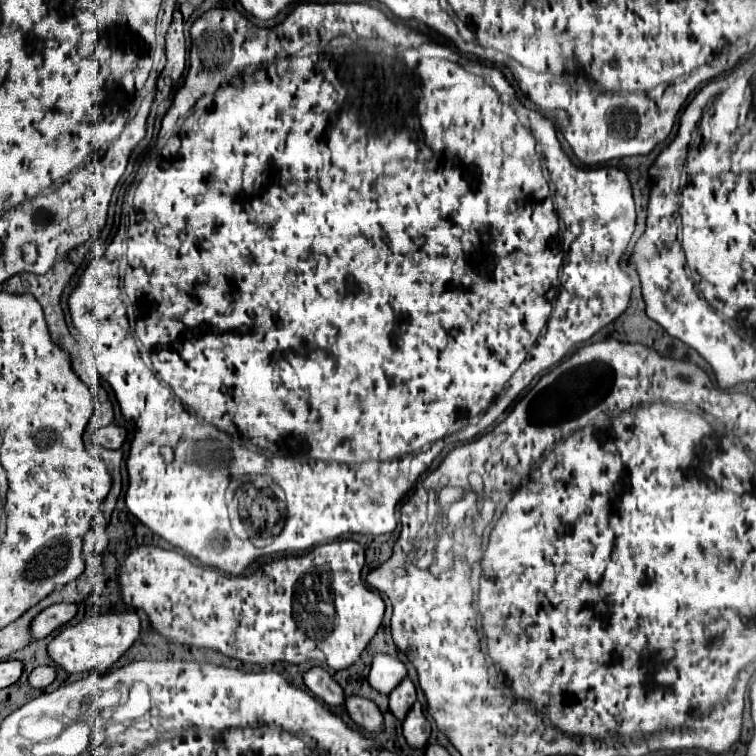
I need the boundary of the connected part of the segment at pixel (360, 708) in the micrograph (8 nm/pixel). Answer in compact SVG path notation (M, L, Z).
M351 695L345 699L345 707L347 707L347 713L349 717L361 725L361 729L365 733L377 733L377 731L383 731L383 717L381 717L381 711L379 707L365 699L365 697L359 697L359 695Z

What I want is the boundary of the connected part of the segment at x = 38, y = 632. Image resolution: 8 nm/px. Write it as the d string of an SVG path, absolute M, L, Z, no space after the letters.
M57 603L53 607L47 607L41 611L33 623L31 623L31 633L35 639L43 639L51 635L57 627L69 623L77 615L77 605L75 603Z

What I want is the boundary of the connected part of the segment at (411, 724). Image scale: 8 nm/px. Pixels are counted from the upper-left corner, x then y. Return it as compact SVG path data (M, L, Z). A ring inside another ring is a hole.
M419 701L413 703L413 707L409 709L409 713L403 721L403 735L411 747L425 747L425 743L431 735L431 723L425 717Z

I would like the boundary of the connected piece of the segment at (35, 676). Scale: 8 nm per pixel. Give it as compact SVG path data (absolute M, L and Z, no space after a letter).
M41 665L41 667L33 669L33 673L29 675L29 683L31 683L33 687L37 687L37 689L43 689L43 687L51 685L51 683L55 681L55 677L57 677L55 667L51 667L51 665Z

